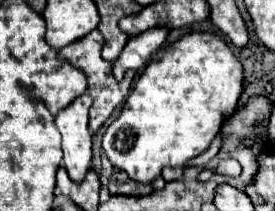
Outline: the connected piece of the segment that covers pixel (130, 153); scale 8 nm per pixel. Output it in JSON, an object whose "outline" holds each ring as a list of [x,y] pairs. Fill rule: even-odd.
{"outline":[[[208,31],[186,33],[160,55],[150,59],[144,73],[136,81],[120,117],[108,125],[102,137],[102,149],[116,169],[126,171],[138,183],[152,183],[164,165],[186,165],[186,161],[208,149],[222,123],[236,111],[242,89],[244,67],[240,59],[230,51],[226,41]]]}

